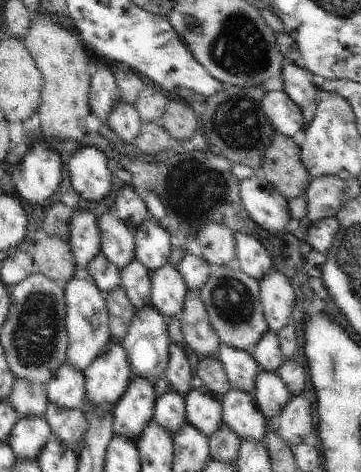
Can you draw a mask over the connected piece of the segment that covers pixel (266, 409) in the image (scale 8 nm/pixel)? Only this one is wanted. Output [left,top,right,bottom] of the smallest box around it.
[254,371,289,416]

